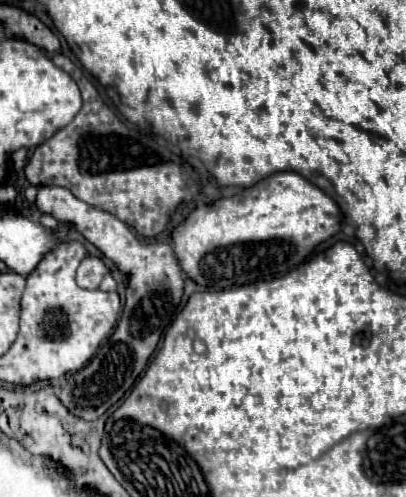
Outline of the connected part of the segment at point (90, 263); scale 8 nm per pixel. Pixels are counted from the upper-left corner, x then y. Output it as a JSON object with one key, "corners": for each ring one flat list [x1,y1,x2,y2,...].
{"corners":[[89,257,77,269,77,285,83,289,97,289,105,273,107,273,105,263,99,257]]}

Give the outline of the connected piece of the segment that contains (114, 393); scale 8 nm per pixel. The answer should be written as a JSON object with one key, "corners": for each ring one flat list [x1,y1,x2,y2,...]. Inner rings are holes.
{"corners":[[41,187,35,205,41,213,53,215,59,223,73,225,77,233,81,233,91,245,95,245,101,255,115,265,119,273,129,277,123,315,117,329,103,343,103,347,97,351,87,367,67,377,59,393,59,401,67,407,71,415,85,421,97,421,133,387,133,383,145,369,151,353,155,351,163,331,173,321,183,295,181,267,169,243,139,237,115,215,79,201,71,195,71,191,65,191,65,187]]}

